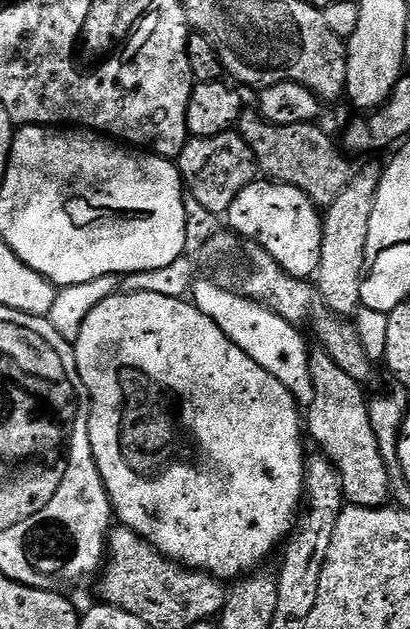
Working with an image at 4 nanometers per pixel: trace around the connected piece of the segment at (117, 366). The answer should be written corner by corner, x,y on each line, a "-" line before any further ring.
138,291
135,294
117,292
88,312
79,338
72,344
76,368
80,372
90,411
90,443
92,456
98,465
104,488
117,521
147,539
166,558
193,570
209,571
221,580
241,579
258,566
274,549
289,539
300,518
306,488
308,454
302,451
304,418
290,390
272,376
248,352
241,350
211,318
204,316
193,301
185,297
157,295
156,292

